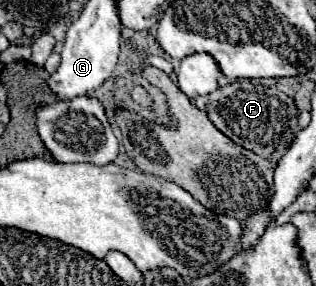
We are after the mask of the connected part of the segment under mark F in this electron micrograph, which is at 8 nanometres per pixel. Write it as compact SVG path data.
M251 79L235 81L231 85L219 87L217 91L205 97L197 97L195 105L203 109L209 115L209 119L215 123L215 127L221 133L225 133L231 141L235 141L237 145L249 151L255 151L265 159L269 159L277 149L285 151L299 133L297 125L299 111L295 107L295 101L283 91L275 87L255 85Z

